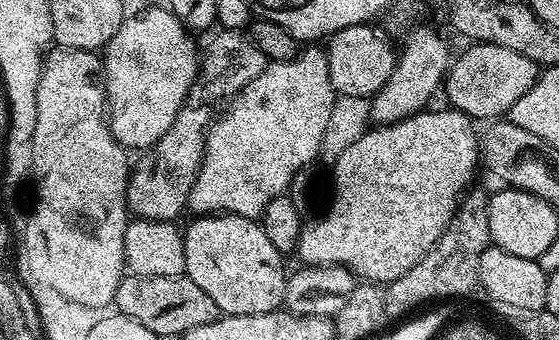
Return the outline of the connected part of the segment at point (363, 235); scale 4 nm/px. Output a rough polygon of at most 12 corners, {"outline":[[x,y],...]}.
{"outline":[[455,109],[368,129],[331,164],[301,264],[410,273],[481,162]]}

